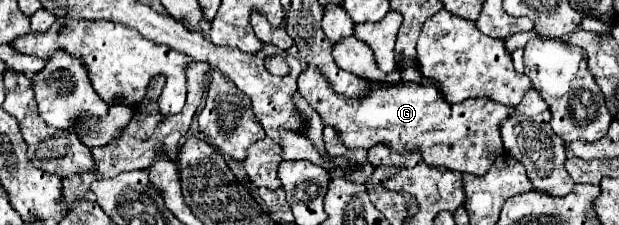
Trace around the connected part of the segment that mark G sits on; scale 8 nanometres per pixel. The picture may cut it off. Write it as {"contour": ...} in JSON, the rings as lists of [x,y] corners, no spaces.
{"contour":[[[308,66],[300,74],[298,92],[320,114],[324,126],[332,126],[338,132],[340,142],[348,148],[370,150],[376,144],[388,144],[396,150],[420,148],[426,164],[468,174],[484,174],[504,152],[500,124],[514,116],[512,106],[500,106],[498,102],[486,98],[450,104],[442,98],[436,86],[410,82],[402,82],[400,86],[390,88],[372,86],[368,96],[346,100],[336,96],[326,78],[314,66]]]}

